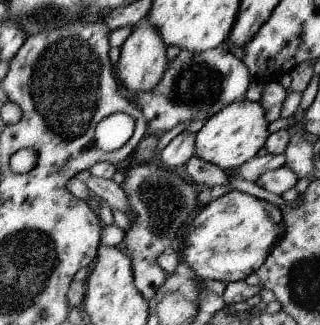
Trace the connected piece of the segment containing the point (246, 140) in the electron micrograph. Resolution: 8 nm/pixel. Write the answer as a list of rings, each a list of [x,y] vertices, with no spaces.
[[[247,99],[226,106],[210,117],[206,124],[196,133],[194,154],[202,160],[220,166],[222,170],[238,168],[256,157],[268,139],[269,123],[260,102],[250,102]]]

